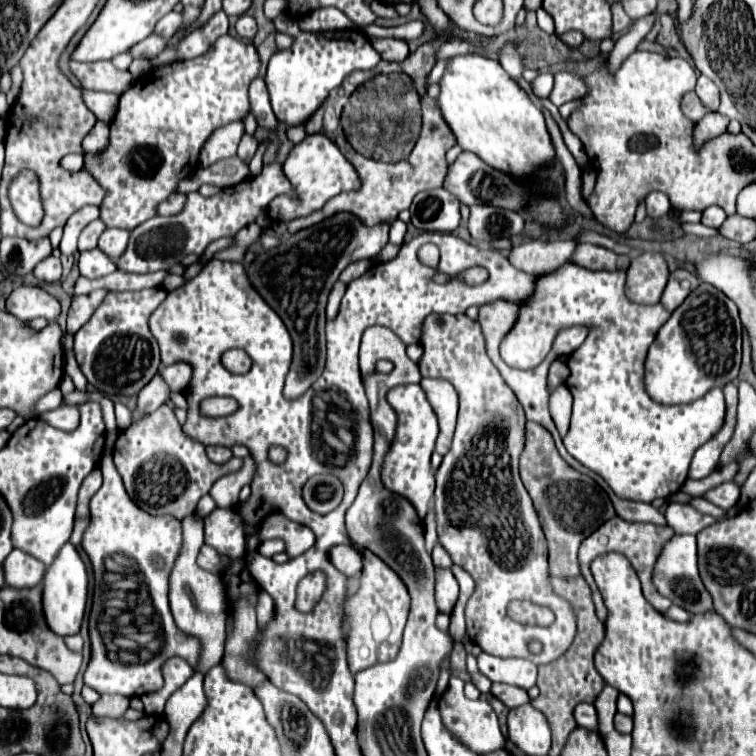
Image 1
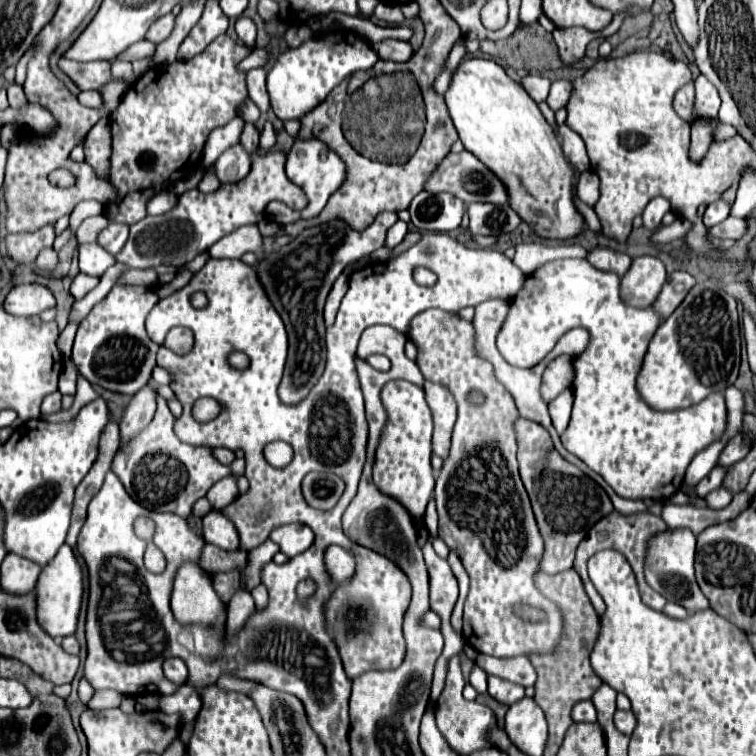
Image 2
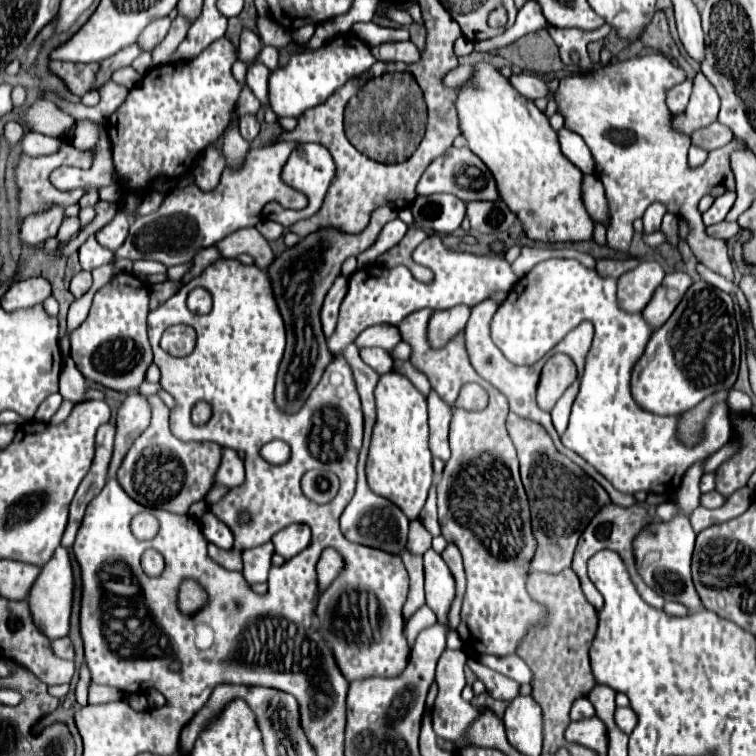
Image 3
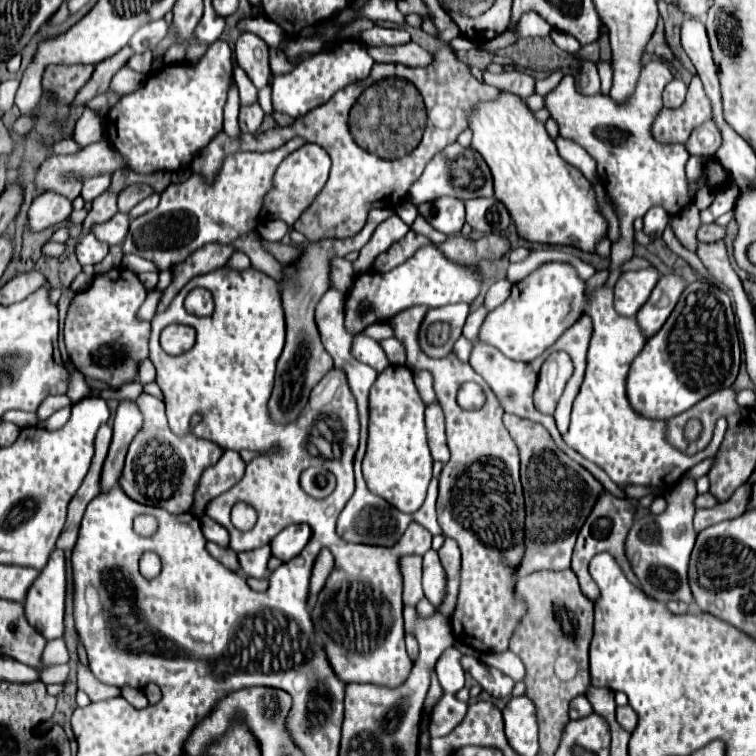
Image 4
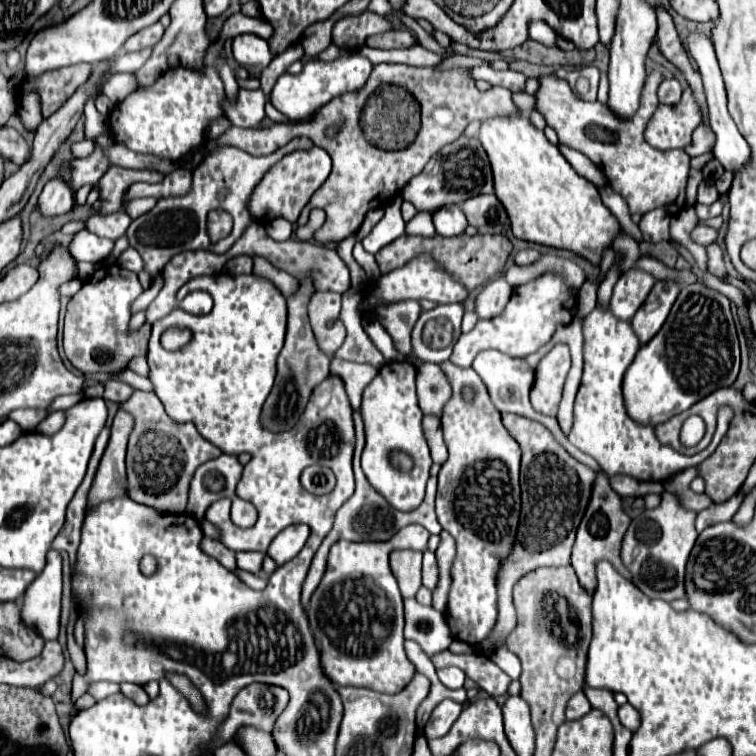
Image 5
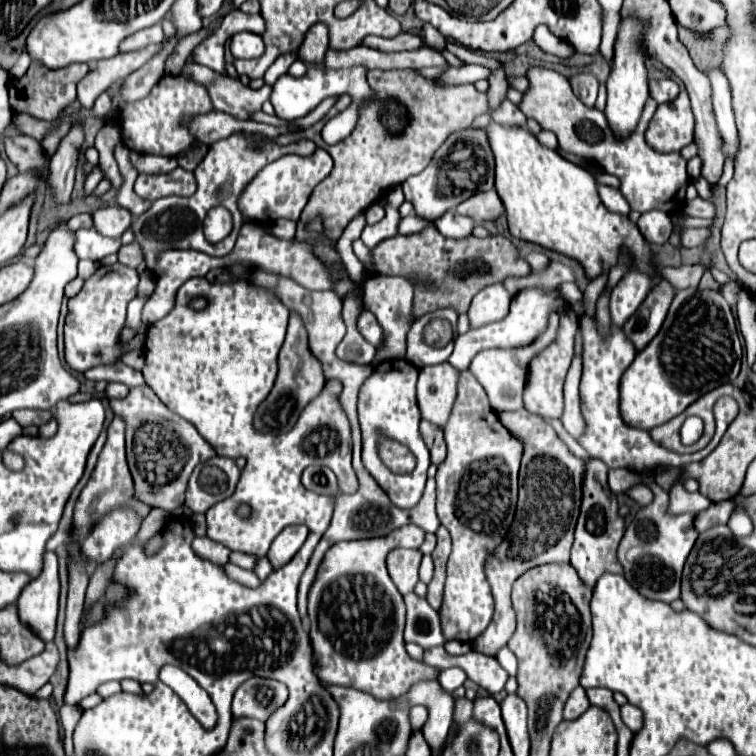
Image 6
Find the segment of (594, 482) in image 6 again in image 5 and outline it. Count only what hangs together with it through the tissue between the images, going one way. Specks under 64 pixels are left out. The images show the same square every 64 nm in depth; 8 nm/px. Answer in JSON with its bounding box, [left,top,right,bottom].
[572,470,630,594]

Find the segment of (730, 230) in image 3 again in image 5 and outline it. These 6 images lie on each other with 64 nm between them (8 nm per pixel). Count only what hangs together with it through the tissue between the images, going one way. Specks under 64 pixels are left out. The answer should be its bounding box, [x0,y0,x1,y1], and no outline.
[690,226,718,246]

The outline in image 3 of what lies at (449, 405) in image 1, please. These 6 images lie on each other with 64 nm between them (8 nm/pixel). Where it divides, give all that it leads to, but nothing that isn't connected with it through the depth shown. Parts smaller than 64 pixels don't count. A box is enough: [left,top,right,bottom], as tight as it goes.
[428,390,450,460]

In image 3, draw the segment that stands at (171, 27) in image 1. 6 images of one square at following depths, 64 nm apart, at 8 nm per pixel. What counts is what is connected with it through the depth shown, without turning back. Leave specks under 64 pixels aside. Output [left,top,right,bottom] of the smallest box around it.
[138,18,170,50]

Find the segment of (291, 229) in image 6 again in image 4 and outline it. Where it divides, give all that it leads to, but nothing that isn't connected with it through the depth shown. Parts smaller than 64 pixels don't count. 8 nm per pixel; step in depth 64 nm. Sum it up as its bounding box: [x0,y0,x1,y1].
[258,220,290,242]

